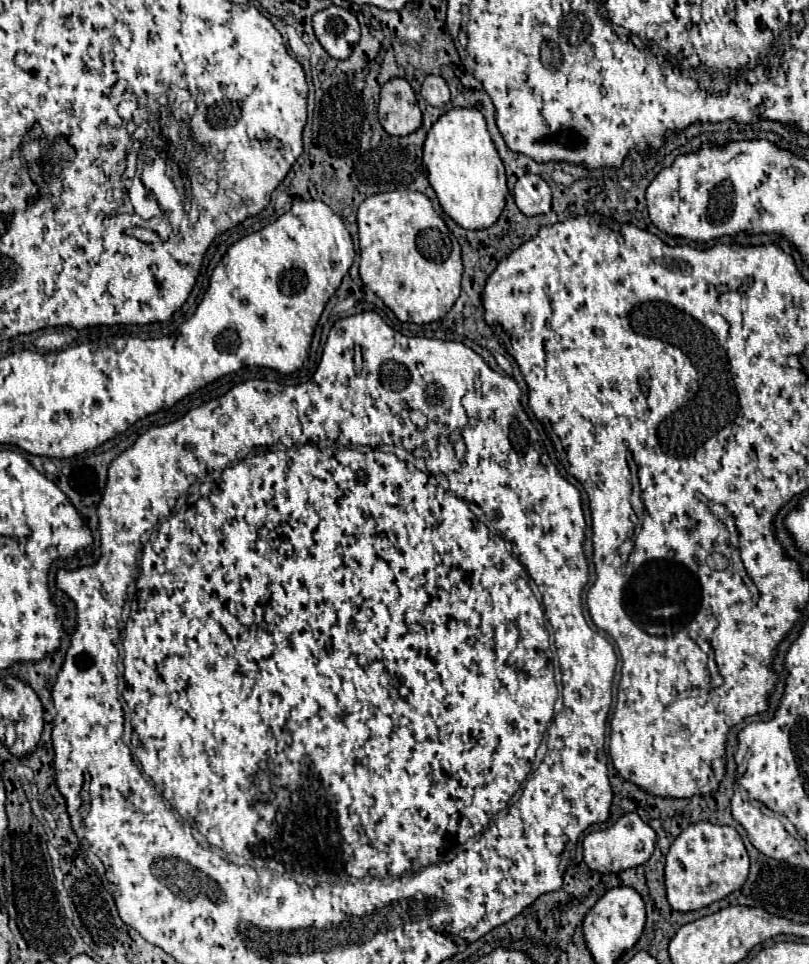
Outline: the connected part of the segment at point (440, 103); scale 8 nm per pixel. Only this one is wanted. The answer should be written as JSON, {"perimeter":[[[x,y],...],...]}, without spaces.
{"perimeter":[[[429,75],[423,81],[421,95],[431,107],[445,107],[449,103],[449,87],[447,87],[445,79],[439,75]]]}

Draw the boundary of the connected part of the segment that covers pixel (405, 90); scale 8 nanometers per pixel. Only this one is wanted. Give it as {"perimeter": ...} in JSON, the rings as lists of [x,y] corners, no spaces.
{"perimeter":[[[391,79],[381,89],[379,121],[389,135],[405,137],[415,133],[421,123],[421,109],[415,99],[415,91],[405,79]]]}

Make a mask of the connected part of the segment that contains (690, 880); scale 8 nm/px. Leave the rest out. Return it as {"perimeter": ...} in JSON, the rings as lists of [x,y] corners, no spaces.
{"perimeter":[[[693,823],[681,831],[671,843],[665,857],[665,891],[673,911],[695,911],[715,901],[725,899],[729,893],[741,889],[749,873],[749,857],[739,833],[733,827],[713,823]]]}

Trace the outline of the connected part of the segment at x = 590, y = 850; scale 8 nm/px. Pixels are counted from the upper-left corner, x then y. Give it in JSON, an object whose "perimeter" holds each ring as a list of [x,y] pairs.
{"perimeter":[[[630,812],[607,827],[605,831],[589,833],[583,841],[583,861],[597,873],[619,873],[631,867],[639,867],[649,861],[656,843],[655,831],[635,812]]]}

